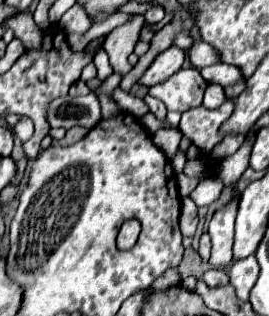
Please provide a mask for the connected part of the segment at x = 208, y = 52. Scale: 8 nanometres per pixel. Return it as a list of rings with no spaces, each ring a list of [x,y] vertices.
[[[194,43],[188,50],[188,55],[192,66],[198,70],[214,65],[220,61],[220,55],[216,55],[214,47],[208,43]]]

